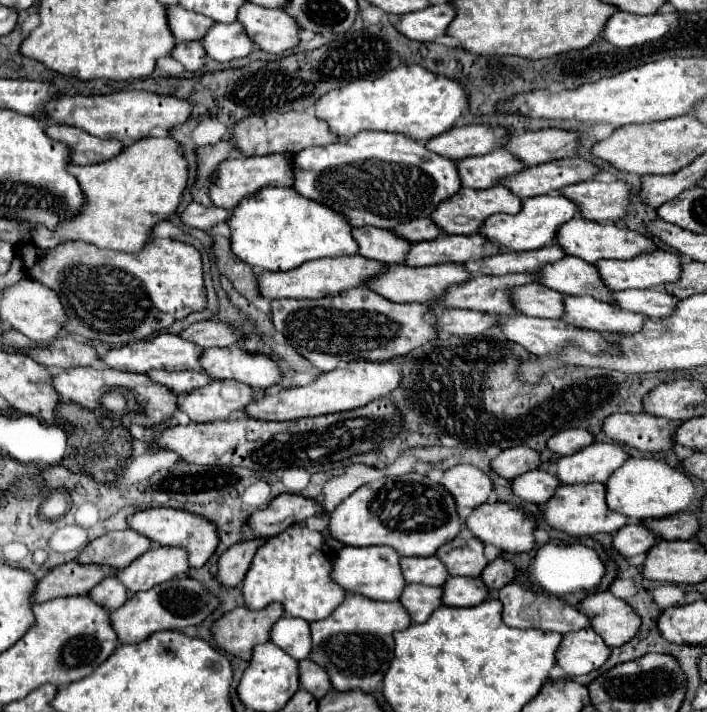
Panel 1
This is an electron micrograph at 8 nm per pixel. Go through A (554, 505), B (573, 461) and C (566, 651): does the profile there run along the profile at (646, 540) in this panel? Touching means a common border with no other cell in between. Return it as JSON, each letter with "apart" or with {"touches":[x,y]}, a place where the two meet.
{"A":{"touches":[620,528]},"B":"apart","C":"apart"}

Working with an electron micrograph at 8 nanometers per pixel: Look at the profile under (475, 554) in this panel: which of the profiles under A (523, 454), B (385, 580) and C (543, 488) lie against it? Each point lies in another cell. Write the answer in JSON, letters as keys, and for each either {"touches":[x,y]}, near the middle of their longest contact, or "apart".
{"A":"apart","B":"apart","C":"apart"}

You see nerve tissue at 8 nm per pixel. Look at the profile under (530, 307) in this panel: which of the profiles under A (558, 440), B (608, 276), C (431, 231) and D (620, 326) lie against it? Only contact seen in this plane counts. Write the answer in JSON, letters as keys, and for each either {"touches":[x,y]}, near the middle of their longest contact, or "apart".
{"A":"apart","B":"apart","C":"apart","D":{"touches":[564,307]}}

